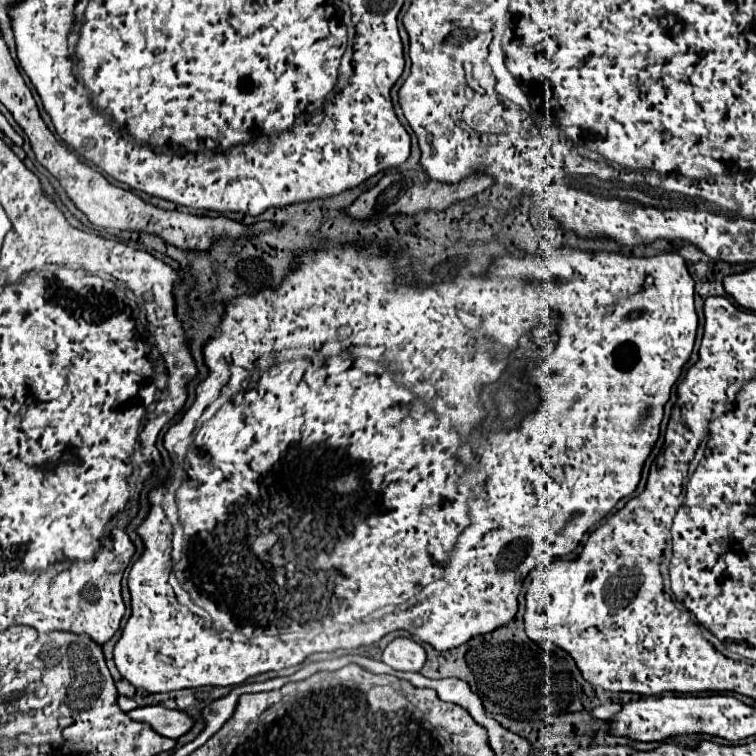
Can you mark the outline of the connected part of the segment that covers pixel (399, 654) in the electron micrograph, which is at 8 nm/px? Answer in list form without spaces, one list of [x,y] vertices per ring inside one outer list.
[[[398,637],[384,649],[382,661],[396,671],[418,673],[426,663],[426,653],[414,639]]]

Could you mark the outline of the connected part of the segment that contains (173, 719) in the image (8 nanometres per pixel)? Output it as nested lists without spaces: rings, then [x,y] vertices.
[[[138,707],[130,711],[128,717],[148,723],[156,733],[168,739],[180,739],[194,725],[194,719],[188,713],[172,711],[166,707]]]

